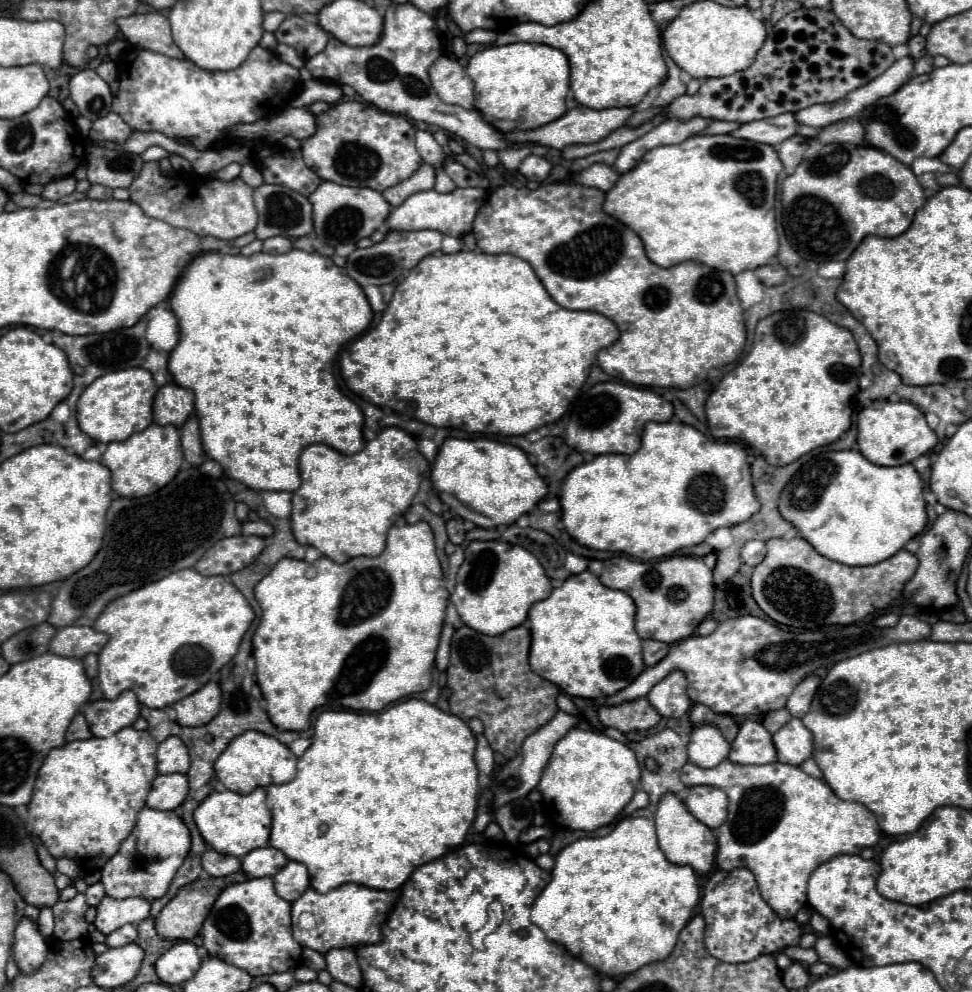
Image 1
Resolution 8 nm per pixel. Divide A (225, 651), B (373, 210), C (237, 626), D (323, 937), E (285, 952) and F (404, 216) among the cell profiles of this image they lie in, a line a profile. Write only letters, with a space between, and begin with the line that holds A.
A C
B
D
E
F

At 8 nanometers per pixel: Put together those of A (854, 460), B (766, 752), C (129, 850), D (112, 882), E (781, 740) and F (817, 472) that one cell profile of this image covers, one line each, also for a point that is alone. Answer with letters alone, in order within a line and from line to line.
A F
B
C D
E

